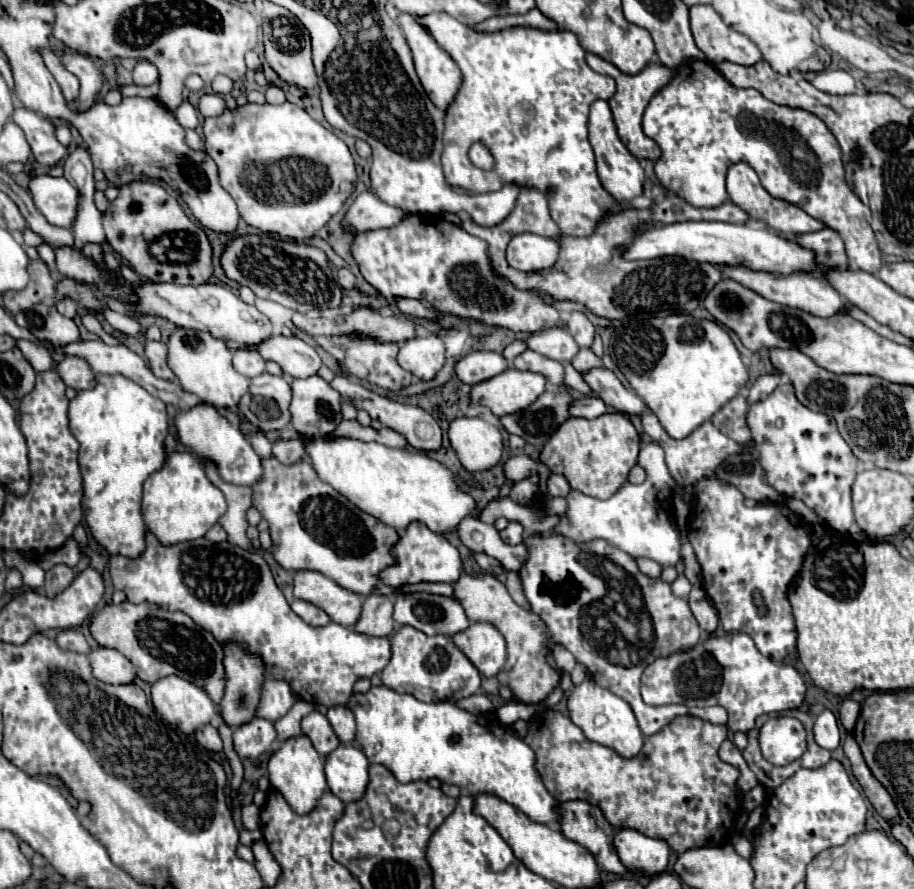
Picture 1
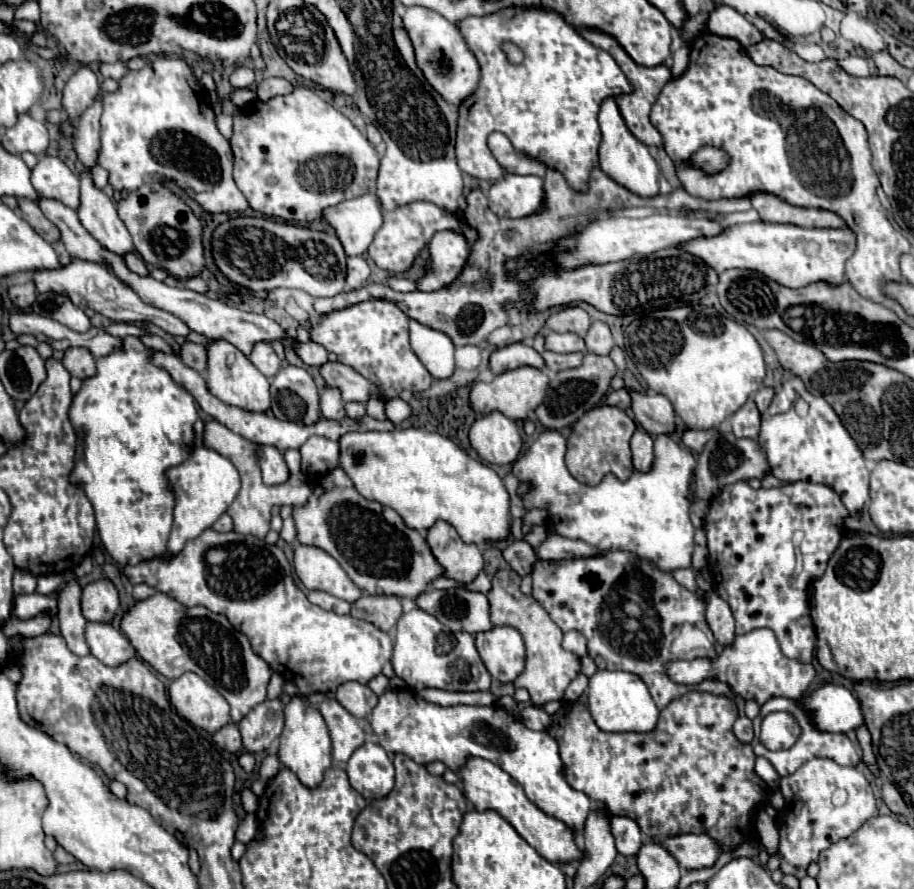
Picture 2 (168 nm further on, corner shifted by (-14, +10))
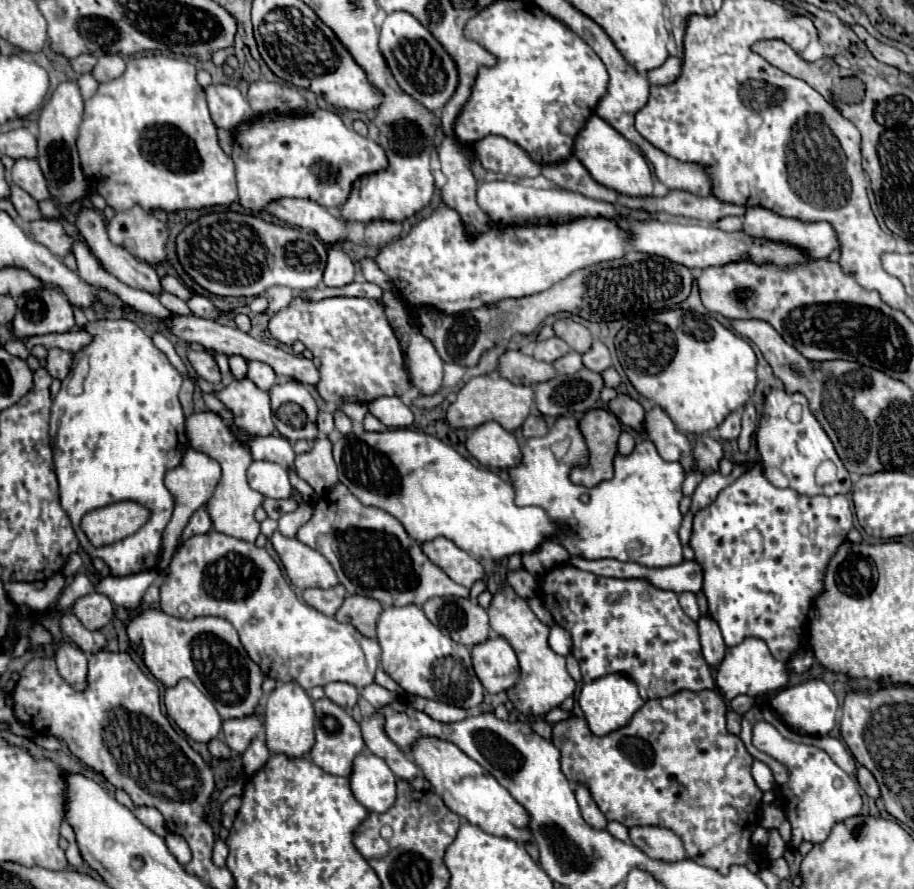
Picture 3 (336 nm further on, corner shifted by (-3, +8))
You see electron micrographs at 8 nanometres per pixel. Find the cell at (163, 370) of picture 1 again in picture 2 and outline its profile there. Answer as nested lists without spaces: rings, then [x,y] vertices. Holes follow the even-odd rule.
[[[185,342],[181,346],[181,354],[179,358],[183,360],[185,366],[197,370],[199,374],[205,376],[207,372],[207,348],[201,344],[193,344],[193,342]]]

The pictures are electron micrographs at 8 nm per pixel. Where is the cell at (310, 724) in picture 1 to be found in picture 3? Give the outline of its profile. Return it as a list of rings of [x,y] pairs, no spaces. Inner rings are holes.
[[[320,698],[314,702],[316,710],[316,744],[310,750],[310,758],[314,764],[318,764],[322,770],[336,774],[336,776],[350,776],[352,760],[356,754],[364,750],[364,740],[360,734],[360,726],[354,722],[348,710],[334,704],[328,698]]]

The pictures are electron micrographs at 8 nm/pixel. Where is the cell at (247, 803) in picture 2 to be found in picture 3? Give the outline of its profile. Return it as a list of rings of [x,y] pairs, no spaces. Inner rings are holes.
[[[232,796],[230,800],[224,802],[224,806],[222,806],[222,824],[224,824],[224,828],[232,828],[238,810],[240,810],[240,796]]]

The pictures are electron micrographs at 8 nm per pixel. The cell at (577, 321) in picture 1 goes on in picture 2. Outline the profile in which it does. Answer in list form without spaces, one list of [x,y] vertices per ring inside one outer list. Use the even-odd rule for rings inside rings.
[[[595,320],[595,322],[591,324],[591,330],[589,330],[587,336],[585,336],[585,346],[587,346],[587,352],[589,352],[589,354],[609,356],[609,352],[611,352],[613,346],[615,346],[615,342],[613,342],[613,338],[611,338],[611,332],[609,332],[609,326]]]

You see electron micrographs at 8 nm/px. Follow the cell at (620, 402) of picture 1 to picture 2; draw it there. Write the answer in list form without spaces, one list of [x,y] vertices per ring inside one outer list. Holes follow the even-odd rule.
[[[631,392],[633,412],[637,422],[651,434],[673,434],[677,430],[675,410],[671,402],[661,394],[639,394]]]

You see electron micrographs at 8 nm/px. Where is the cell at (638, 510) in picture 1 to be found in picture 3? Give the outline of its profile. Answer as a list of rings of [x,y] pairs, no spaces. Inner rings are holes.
[[[560,416],[548,430],[548,434],[540,438],[528,438],[526,444],[522,446],[522,462],[516,468],[508,470],[510,484],[516,488],[516,504],[520,506],[538,506],[552,516],[552,520],[560,524],[568,524],[572,532],[564,532],[564,536],[556,536],[554,542],[562,544],[572,556],[582,556],[582,558],[614,558],[620,562],[638,562],[648,568],[668,568],[684,562],[682,556],[682,544],[678,538],[682,514],[678,510],[678,504],[682,500],[682,482],[686,478],[684,466],[680,462],[666,462],[656,446],[650,440],[642,440],[636,444],[634,452],[630,456],[616,456],[614,460],[614,478],[602,480],[594,488],[584,488],[584,486],[574,486],[568,478],[570,468],[586,464],[588,462],[588,448],[584,438],[578,432],[578,420],[572,416]],[[588,494],[588,502],[582,502],[580,496]],[[640,542],[646,546],[646,552],[640,554],[638,558],[630,556],[628,544]]]

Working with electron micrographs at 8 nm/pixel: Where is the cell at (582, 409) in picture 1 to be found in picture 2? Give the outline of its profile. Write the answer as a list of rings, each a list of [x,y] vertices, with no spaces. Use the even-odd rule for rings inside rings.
[[[627,388],[615,390],[615,392],[609,392],[609,394],[607,394],[605,402],[611,404],[611,406],[617,406],[617,408],[621,408],[621,410],[627,410],[627,408],[631,406],[631,394],[629,394]]]

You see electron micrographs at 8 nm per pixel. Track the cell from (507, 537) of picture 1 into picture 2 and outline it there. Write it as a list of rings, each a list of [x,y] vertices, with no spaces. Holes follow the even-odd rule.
[[[533,526],[531,532],[525,536],[525,540],[531,544],[531,546],[539,546],[543,540],[547,538],[547,528],[545,526]]]

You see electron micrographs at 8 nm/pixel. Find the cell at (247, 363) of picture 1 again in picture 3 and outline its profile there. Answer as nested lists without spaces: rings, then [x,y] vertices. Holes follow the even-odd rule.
[[[250,360],[248,362],[248,378],[262,390],[268,390],[274,382],[276,382],[276,374],[272,368],[268,368],[268,364],[258,362],[258,360]]]

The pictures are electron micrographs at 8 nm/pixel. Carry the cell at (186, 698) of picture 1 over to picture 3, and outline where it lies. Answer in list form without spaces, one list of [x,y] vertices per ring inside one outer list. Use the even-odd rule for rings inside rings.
[[[188,678],[180,680],[172,688],[166,688],[164,704],[168,718],[172,718],[192,740],[210,742],[218,736],[222,718],[218,716],[214,704]]]

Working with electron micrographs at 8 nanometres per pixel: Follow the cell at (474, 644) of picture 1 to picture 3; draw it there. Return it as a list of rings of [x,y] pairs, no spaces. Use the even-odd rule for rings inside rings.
[[[490,636],[488,640],[472,646],[472,666],[490,694],[498,694],[516,684],[520,670],[514,648],[502,636]]]

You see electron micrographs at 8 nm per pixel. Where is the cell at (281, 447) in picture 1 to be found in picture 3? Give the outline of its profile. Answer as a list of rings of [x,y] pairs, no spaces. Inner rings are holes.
[[[316,438],[310,452],[298,454],[294,462],[296,474],[306,480],[318,496],[328,492],[336,482],[336,464],[332,458],[332,444],[328,438]]]

